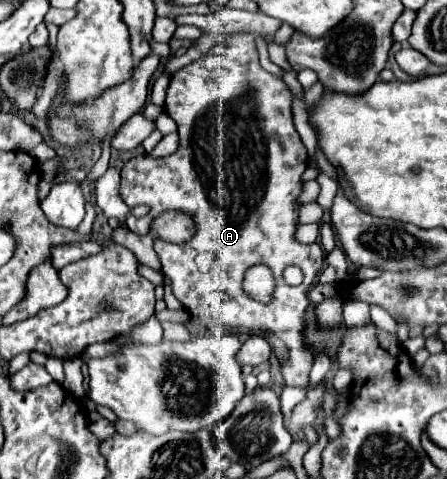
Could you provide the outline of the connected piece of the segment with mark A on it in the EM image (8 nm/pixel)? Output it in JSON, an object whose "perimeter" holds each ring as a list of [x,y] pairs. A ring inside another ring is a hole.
{"perimeter":[[[245,33],[223,37],[223,43],[217,45],[205,59],[183,67],[171,77],[165,99],[165,111],[177,123],[179,149],[173,155],[159,159],[147,153],[131,157],[121,169],[121,197],[129,209],[143,203],[151,207],[149,215],[145,217],[135,217],[133,213],[129,213],[125,219],[127,227],[141,235],[147,235],[155,217],[159,217],[165,211],[181,211],[193,219],[197,231],[189,241],[175,245],[157,239],[153,245],[155,253],[163,263],[165,275],[171,279],[175,297],[197,319],[203,321],[217,319],[225,327],[253,329],[265,335],[273,335],[285,343],[287,347],[285,361],[279,361],[285,385],[307,389],[307,399],[297,403],[291,411],[289,431],[293,435],[293,441],[305,441],[303,427],[311,427],[315,423],[323,405],[323,391],[325,391],[323,381],[317,385],[309,383],[309,373],[315,361],[315,353],[305,343],[305,329],[307,329],[305,315],[311,305],[309,291],[323,269],[325,251],[321,249],[319,243],[303,245],[295,239],[299,227],[299,205],[295,205],[295,201],[299,201],[299,193],[303,193],[301,175],[307,169],[309,155],[293,125],[291,105],[293,105],[293,95],[289,87],[283,83],[283,79],[273,77],[259,65],[255,37]],[[201,251],[215,253],[215,263],[209,273],[201,273],[195,263],[195,257]],[[253,265],[267,265],[275,275],[275,297],[269,303],[257,303],[243,291],[245,271]],[[287,265],[301,267],[305,279],[299,287],[291,287],[283,281],[281,273],[283,267]]]}

